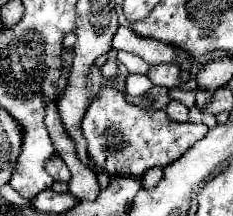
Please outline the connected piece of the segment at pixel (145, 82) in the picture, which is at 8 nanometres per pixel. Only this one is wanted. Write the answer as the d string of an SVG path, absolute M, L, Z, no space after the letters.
M126 75L126 93L136 97L136 95L144 95L152 89L152 81L146 75Z

